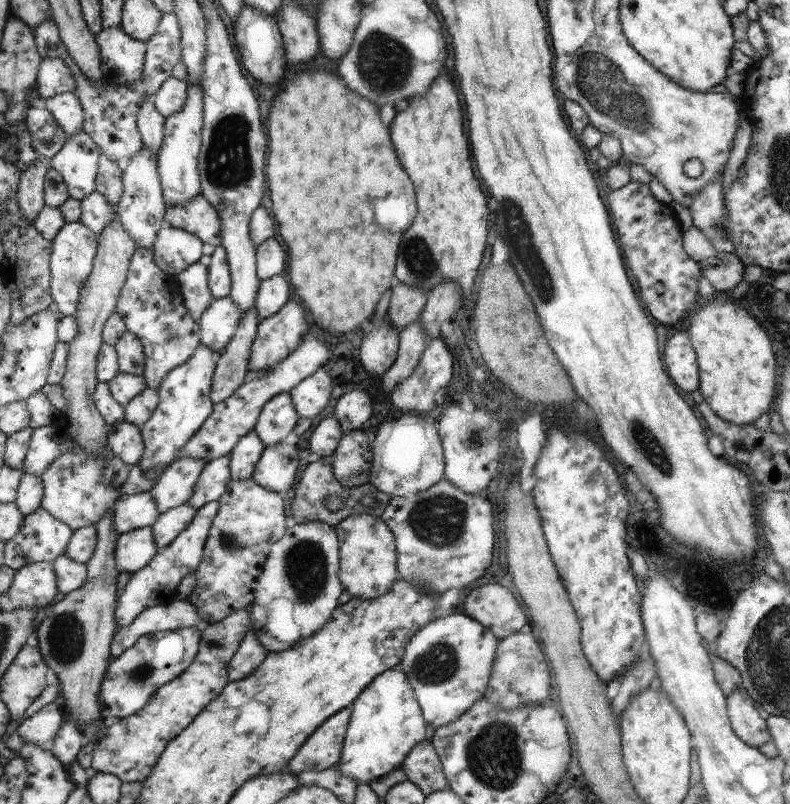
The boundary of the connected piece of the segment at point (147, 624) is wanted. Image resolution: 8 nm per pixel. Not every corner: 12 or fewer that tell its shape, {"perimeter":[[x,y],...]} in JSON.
{"perimeter":[[190,600],[147,608],[119,629],[120,658],[148,634],[204,631],[208,620]]}

